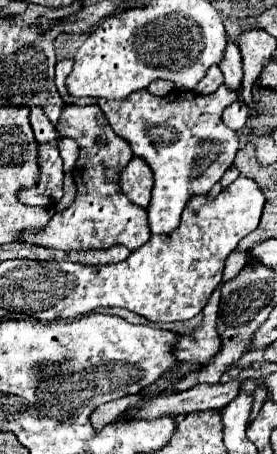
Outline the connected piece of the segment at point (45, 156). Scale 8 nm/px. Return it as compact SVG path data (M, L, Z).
M39 144L39 180L33 188L17 192L17 200L27 206L55 206L63 196L63 160L55 144Z

